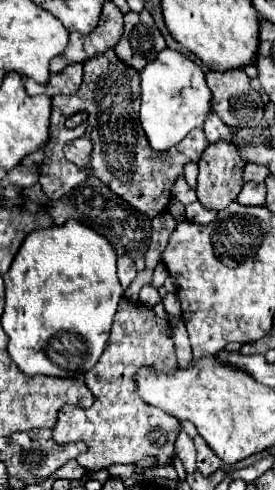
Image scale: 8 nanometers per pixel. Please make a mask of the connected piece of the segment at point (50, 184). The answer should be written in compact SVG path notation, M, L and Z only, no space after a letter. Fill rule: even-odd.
M108 49L96 57L90 57L88 61L84 61L84 81L82 87L74 93L74 95L56 95L52 97L52 115L50 115L50 139L44 145L44 163L40 167L40 185L42 191L50 197L50 199L58 199L64 193L68 193L72 187L76 187L78 183L82 183L84 179L88 179L90 175L98 175L98 179L108 185L108 189L112 189L112 193L116 193L118 197L124 197L124 201L128 201L128 205L132 205L134 209L138 209L140 213L148 215L148 217L156 217L158 213L162 213L168 203L170 203L170 189L176 183L178 177L184 175L184 165L190 161L198 161L200 155L204 153L204 149L208 147L208 139L204 135L202 129L192 129L192 133L188 133L186 141L182 141L182 145L168 149L164 153L156 153L150 145L148 139L142 131L142 125L138 121L138 107L140 107L140 73L136 73L136 69L128 69L128 65L124 65L124 61L120 61L116 57L114 49ZM78 111L88 111L88 119L86 123L68 129L64 125L64 121L68 117L72 117ZM90 129L90 135L100 135L100 139L96 141L98 151L92 151L92 159L86 167L76 167L72 165L64 153L62 147L72 143L74 139L82 137L86 131Z

